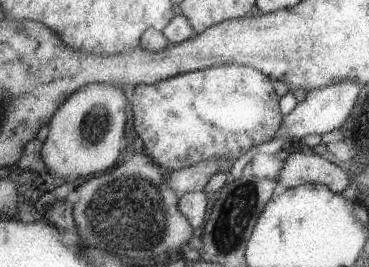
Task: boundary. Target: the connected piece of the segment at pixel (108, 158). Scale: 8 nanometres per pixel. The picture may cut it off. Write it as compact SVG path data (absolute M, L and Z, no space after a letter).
M89 83L72 92L55 111L48 123L48 134L42 142L41 156L46 170L57 176L76 178L111 169L121 152L125 128L125 94L121 87Z

